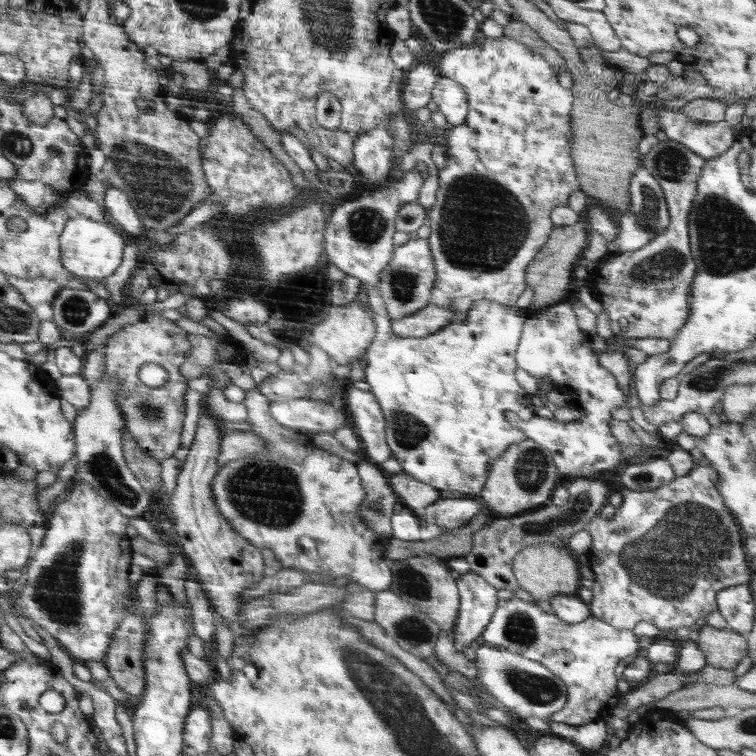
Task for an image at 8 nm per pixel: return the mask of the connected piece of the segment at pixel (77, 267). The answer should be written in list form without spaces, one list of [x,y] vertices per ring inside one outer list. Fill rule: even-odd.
[[[74,215],[60,236],[60,262],[76,279],[98,280],[110,276],[120,266],[124,240],[114,226],[96,222],[88,216]]]

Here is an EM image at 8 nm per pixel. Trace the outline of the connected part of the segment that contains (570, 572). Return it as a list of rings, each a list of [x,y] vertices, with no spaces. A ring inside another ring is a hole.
[[[536,544],[526,546],[520,550],[513,560],[513,574],[516,581],[519,582],[519,588],[526,590],[533,598],[538,598],[542,602],[550,602],[554,596],[558,594],[572,594],[578,588],[578,566],[574,562],[574,558],[570,556],[570,550],[566,548],[558,548],[554,544]]]

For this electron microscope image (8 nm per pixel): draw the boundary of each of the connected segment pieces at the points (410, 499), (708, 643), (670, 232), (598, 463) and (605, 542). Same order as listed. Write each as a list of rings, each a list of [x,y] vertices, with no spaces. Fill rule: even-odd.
[[[403,472],[386,475],[389,478],[393,492],[400,498],[400,502],[405,508],[409,508],[415,513],[419,514],[422,510],[441,499],[441,492],[437,488],[420,482]]]
[[[706,625],[700,630],[697,644],[706,654],[707,664],[714,668],[734,670],[748,654],[747,637],[728,628],[717,629]]]
[[[663,138],[660,142],[649,150],[648,153],[644,156],[644,167],[654,175],[656,181],[660,187],[662,187],[666,202],[667,209],[670,215],[670,222],[666,231],[662,232],[659,236],[656,236],[650,243],[646,244],[638,250],[628,250],[628,252],[618,252],[618,254],[611,254],[607,252],[600,260],[597,260],[596,268],[587,274],[587,281],[592,294],[600,302],[602,306],[602,311],[605,311],[609,316],[610,326],[612,332],[615,333],[615,336],[620,336],[623,338],[666,338],[672,339],[676,338],[676,334],[680,331],[680,328],[683,328],[684,324],[687,323],[688,316],[690,315],[690,294],[691,294],[691,285],[692,280],[695,280],[696,277],[696,261],[692,259],[692,253],[690,252],[690,241],[689,241],[689,228],[688,228],[688,214],[692,210],[692,202],[696,198],[697,182],[698,179],[702,176],[702,168],[706,164],[706,160],[698,154],[694,154],[687,146],[684,146],[681,142],[673,141],[668,138]]]
[[[570,301],[544,307],[526,317],[514,359],[517,367],[537,379],[551,378],[553,388],[569,394],[568,402],[584,410],[584,414],[571,422],[560,422],[539,415],[524,422],[514,412],[504,412],[510,424],[520,428],[529,440],[550,451],[554,467],[567,481],[584,476],[600,477],[600,474],[610,477],[624,459],[610,425],[612,412],[624,404],[624,396],[618,390],[615,376],[598,364],[598,356],[592,350],[592,338],[580,332]]]
[[[696,466],[686,476],[676,477],[668,484],[655,488],[655,490],[624,490],[622,492],[622,506],[618,508],[612,518],[604,519],[598,514],[590,519],[586,529],[592,536],[592,544],[584,560],[587,561],[588,566],[596,575],[591,587],[593,593],[593,599],[589,604],[591,616],[605,620],[608,624],[619,629],[633,629],[642,620],[654,624],[662,632],[676,630],[683,626],[690,628],[698,618],[706,620],[710,612],[720,609],[718,606],[718,594],[720,591],[731,586],[746,584],[750,580],[752,572],[748,568],[748,562],[746,562],[746,556],[744,556],[744,550],[742,550],[742,532],[740,532],[740,526],[734,522],[734,516],[728,510],[726,501],[722,500],[722,496],[720,496],[719,482],[720,473],[712,466]]]

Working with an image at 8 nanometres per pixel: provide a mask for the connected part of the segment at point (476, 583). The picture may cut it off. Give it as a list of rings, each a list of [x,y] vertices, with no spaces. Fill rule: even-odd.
[[[470,571],[462,574],[458,580],[462,599],[453,637],[456,650],[462,652],[464,648],[476,646],[481,640],[499,604],[495,585],[479,574]]]

